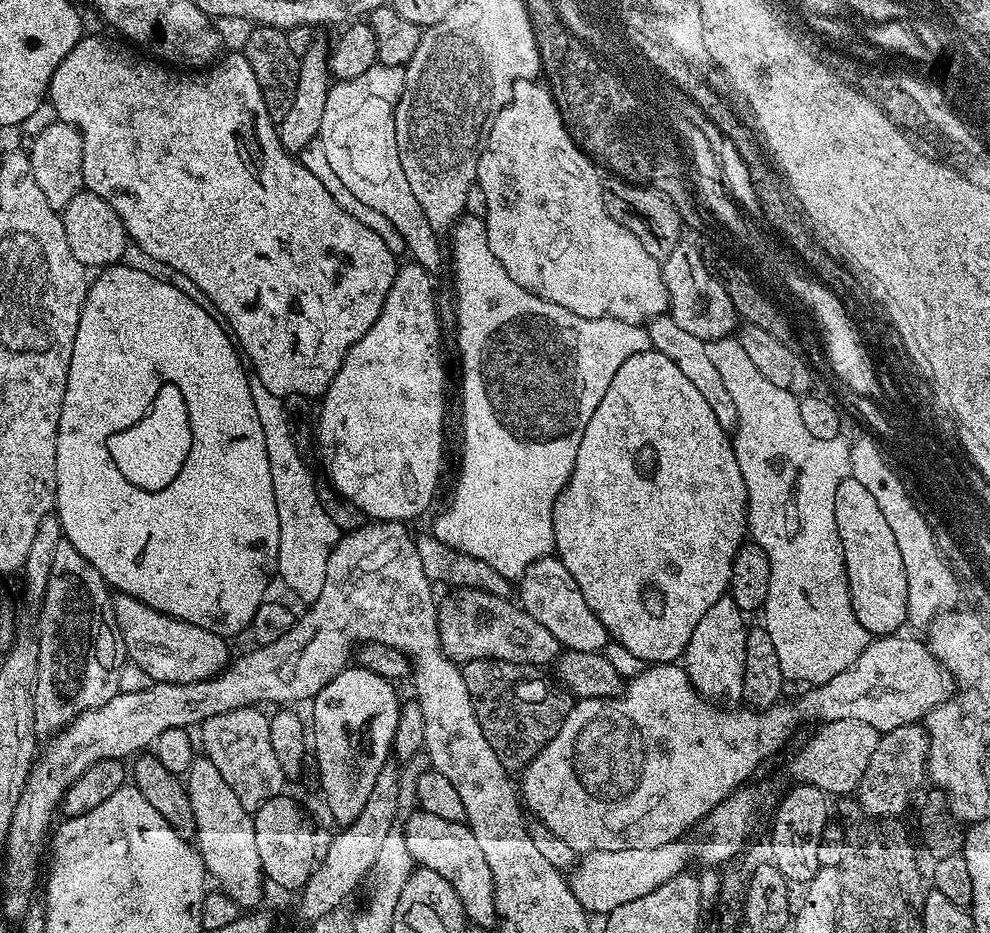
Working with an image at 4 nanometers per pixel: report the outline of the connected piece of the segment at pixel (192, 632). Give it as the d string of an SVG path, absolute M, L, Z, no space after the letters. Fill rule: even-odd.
M117 595L112 601L112 608L116 629L120 631L120 642L127 659L133 664L142 666L142 670L146 670L146 674L157 684L185 684L208 680L219 672L223 672L230 663L229 641L210 630L202 630L202 626L175 620L173 616L162 614L133 596Z

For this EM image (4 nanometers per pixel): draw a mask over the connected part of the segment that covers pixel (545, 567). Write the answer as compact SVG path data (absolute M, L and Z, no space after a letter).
M555 555L543 556L535 560L524 571L524 575L518 581L518 603L554 638L558 638L561 649L570 652L598 652L603 653L604 647L610 643L610 637L606 626L598 622L594 610L586 606L586 598L582 598L582 590L574 578L570 578L570 570L562 566L562 562Z

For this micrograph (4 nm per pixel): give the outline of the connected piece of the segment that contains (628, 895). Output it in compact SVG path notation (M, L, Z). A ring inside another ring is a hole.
M681 838L674 842L666 842L666 846L654 846L650 850L598 850L585 852L577 859L575 868L570 872L570 883L574 898L589 914L601 912L607 914L618 910L618 906L626 906L626 902L634 902L634 898L642 898L642 894L650 894L650 890L658 890L674 877L689 871L688 863L696 856L696 844L689 838Z

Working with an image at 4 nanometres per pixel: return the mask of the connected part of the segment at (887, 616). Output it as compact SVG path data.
M851 474L842 481L834 494L834 518L838 522L838 538L842 542L848 589L852 609L873 637L898 633L904 615L904 574L901 571L902 554L898 541L890 530L882 510L870 498L870 490L862 486Z

